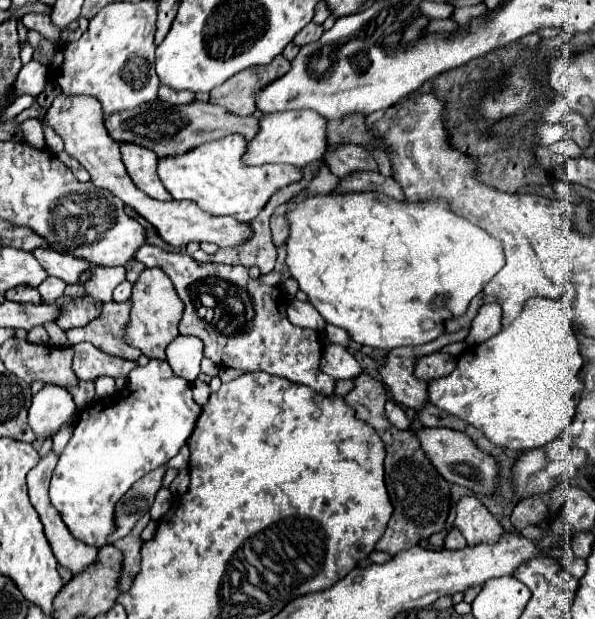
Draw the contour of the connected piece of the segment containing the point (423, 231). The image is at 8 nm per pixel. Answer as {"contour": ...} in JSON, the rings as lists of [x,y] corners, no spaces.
{"contour":[[[312,196],[304,202],[290,204],[288,236],[288,270],[298,280],[300,290],[308,294],[310,304],[328,324],[340,326],[348,336],[370,348],[420,346],[436,340],[444,332],[444,322],[466,312],[470,300],[482,292],[490,278],[504,266],[500,240],[448,210],[446,200],[432,202],[396,202],[388,196]]]}

